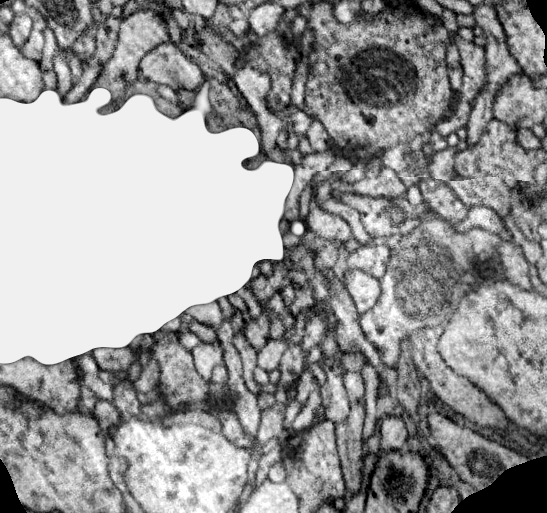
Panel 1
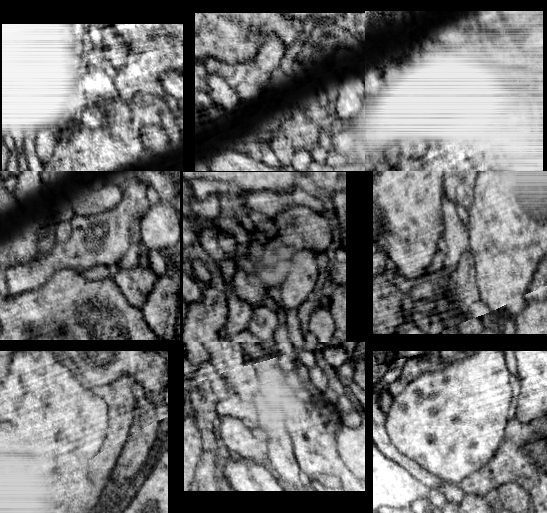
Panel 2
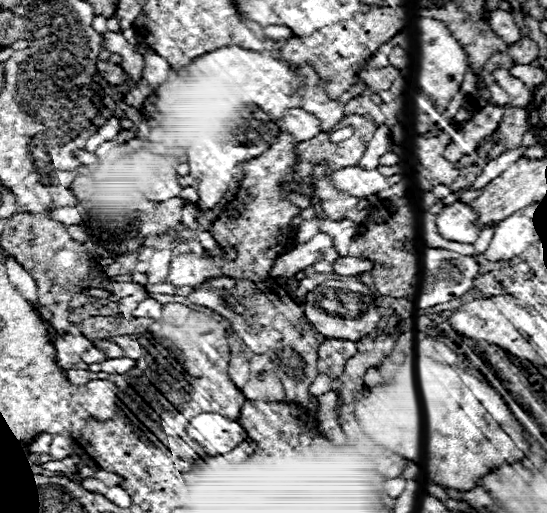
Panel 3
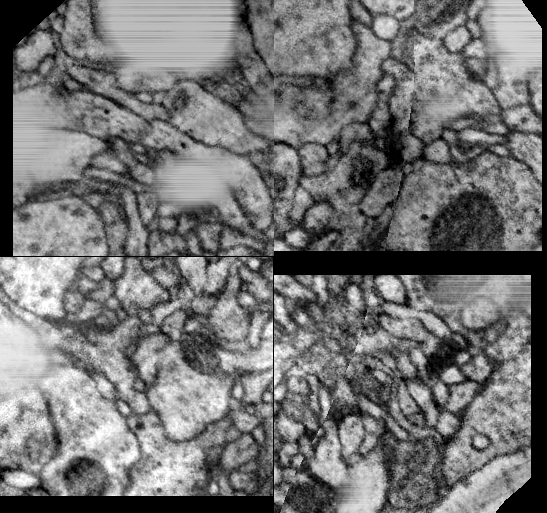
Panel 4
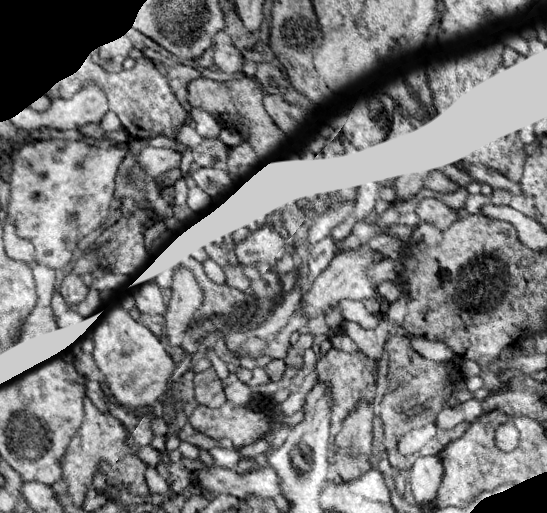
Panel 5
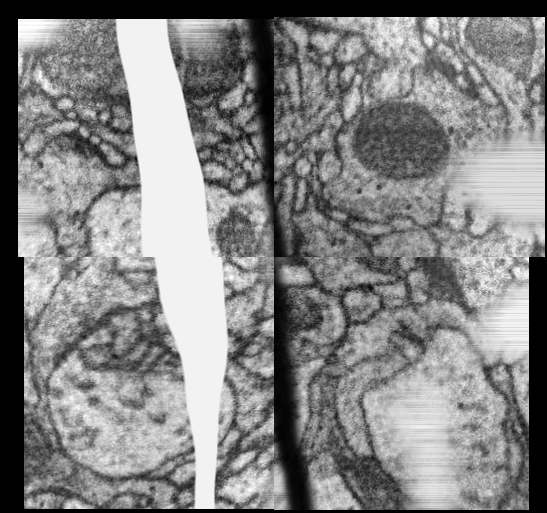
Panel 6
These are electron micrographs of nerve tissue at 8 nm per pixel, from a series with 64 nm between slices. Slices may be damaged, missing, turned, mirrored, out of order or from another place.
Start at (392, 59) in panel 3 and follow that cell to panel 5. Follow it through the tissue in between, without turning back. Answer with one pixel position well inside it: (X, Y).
(73, 291)

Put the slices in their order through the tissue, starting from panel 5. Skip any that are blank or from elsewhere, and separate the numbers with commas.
5, 1, 2, 4, 6, 3

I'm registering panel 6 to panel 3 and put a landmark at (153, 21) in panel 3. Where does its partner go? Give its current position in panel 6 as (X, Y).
(65, 155)

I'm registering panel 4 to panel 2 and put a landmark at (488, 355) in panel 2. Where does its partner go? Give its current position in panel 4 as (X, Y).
(55, 310)

